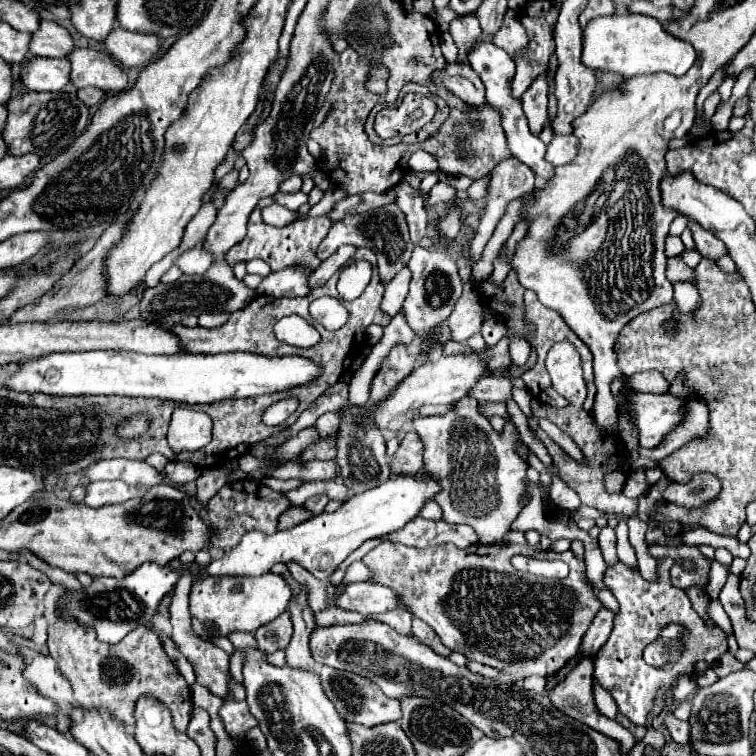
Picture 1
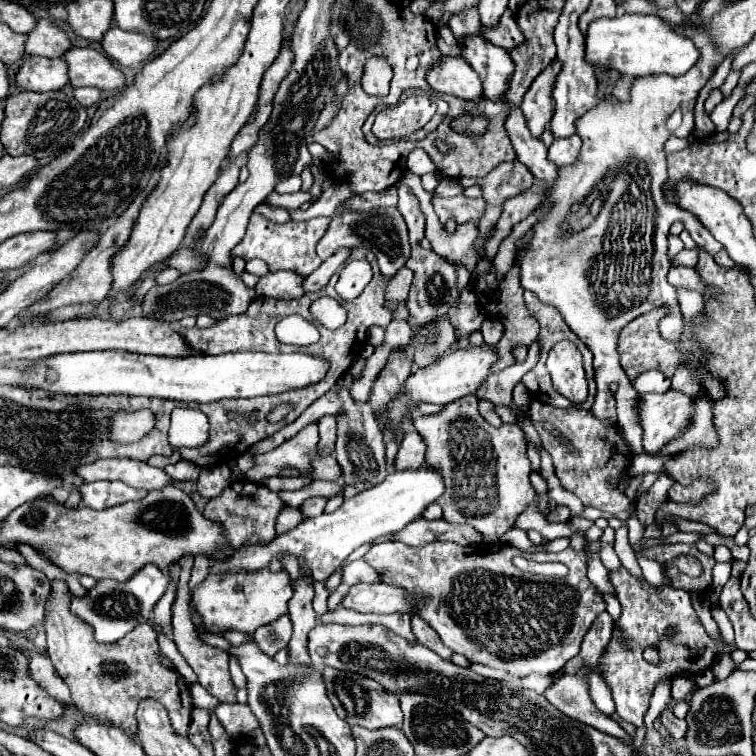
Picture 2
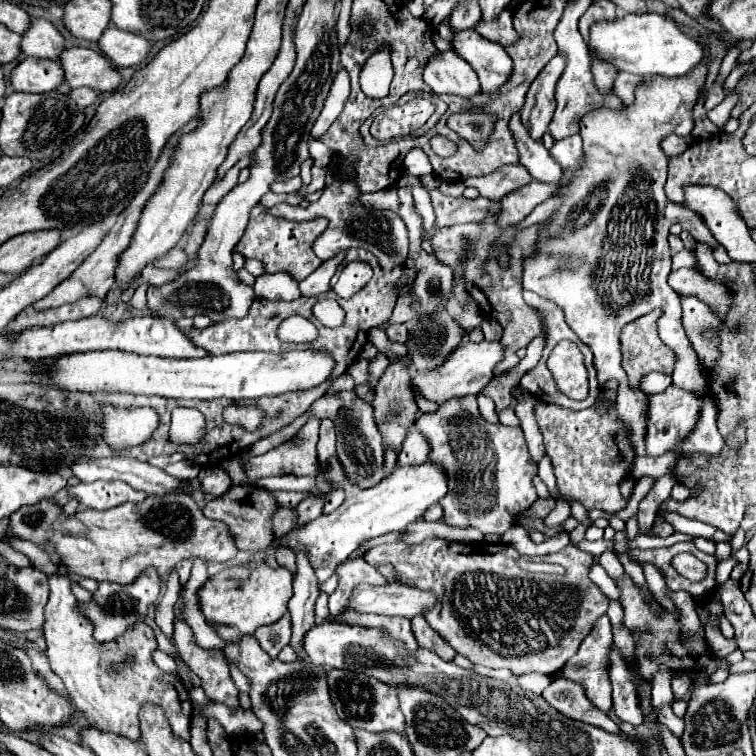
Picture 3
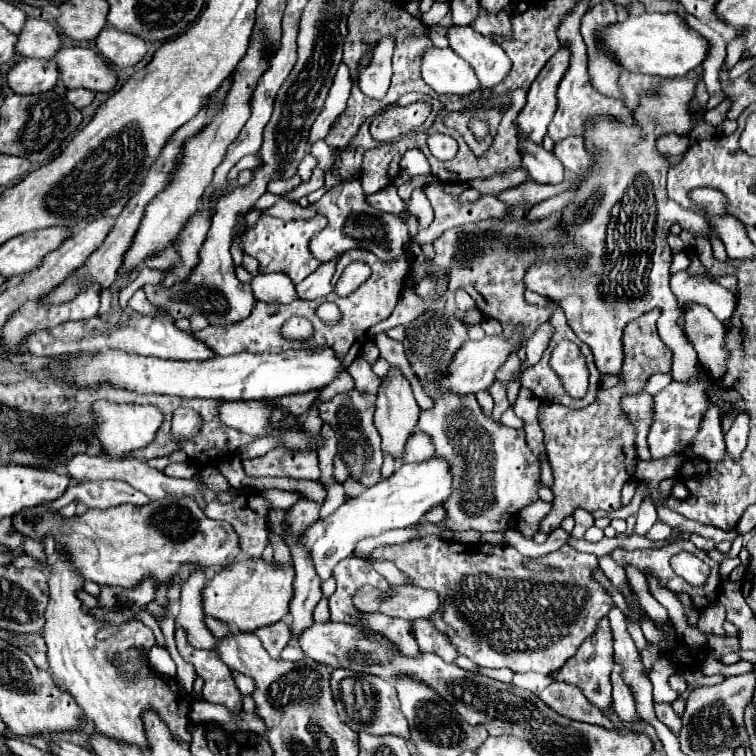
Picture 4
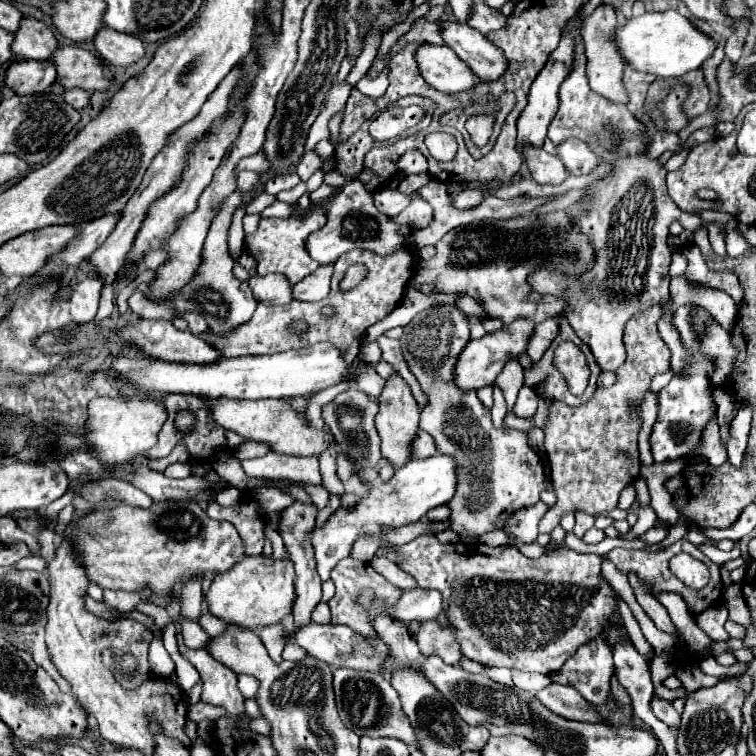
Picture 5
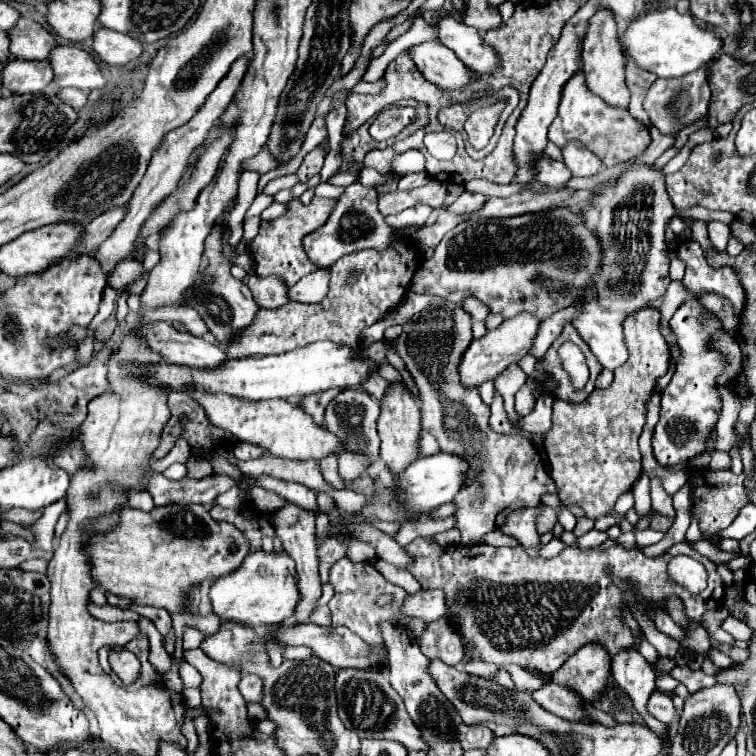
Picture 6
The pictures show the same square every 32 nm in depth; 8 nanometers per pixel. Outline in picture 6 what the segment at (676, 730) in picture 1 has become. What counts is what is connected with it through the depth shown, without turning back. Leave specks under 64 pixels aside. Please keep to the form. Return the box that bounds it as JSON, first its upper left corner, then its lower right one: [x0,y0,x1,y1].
[646,690,678,724]

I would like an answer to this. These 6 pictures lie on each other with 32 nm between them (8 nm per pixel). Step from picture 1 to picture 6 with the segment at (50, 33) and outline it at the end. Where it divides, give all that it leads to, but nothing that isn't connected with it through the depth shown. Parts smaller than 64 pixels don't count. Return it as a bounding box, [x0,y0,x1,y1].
[8,18,56,60]

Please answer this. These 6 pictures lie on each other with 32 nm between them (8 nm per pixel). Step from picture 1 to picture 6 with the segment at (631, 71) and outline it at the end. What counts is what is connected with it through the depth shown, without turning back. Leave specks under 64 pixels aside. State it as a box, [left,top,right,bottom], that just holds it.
[622,8,724,78]

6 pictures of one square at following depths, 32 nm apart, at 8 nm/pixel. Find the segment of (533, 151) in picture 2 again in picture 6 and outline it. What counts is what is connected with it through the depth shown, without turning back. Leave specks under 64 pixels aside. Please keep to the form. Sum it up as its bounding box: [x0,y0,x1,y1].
[536,154,572,188]

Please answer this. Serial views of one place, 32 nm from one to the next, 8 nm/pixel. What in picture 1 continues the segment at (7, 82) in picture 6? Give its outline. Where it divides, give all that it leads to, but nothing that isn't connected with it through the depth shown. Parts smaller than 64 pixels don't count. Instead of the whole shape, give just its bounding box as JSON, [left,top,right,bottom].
[20,56,70,92]

